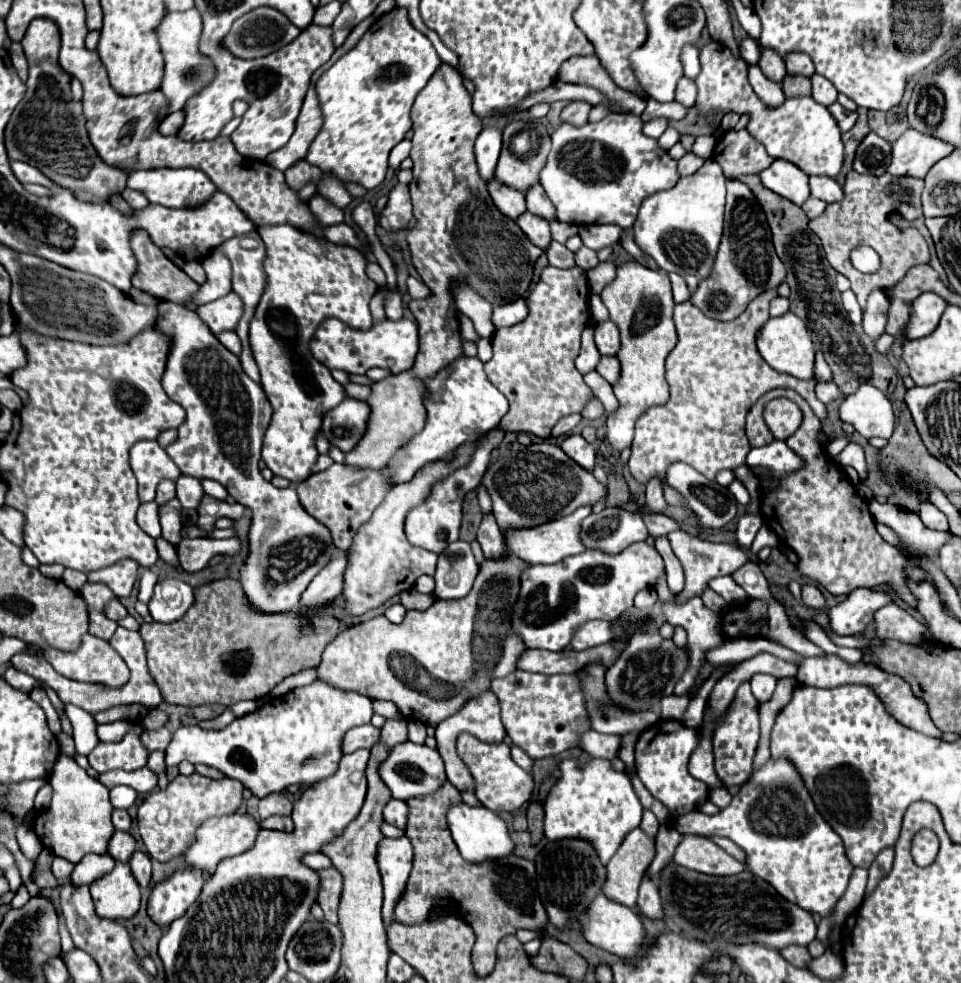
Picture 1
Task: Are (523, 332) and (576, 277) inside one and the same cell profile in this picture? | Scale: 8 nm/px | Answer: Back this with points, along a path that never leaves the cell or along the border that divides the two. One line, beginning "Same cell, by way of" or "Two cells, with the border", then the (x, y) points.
Same cell, by way of (530, 319), (546, 322)

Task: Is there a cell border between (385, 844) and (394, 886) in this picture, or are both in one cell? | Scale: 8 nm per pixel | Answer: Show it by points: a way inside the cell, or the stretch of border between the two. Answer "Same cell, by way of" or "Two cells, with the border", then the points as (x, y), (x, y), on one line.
Same cell, by way of (393, 884)

